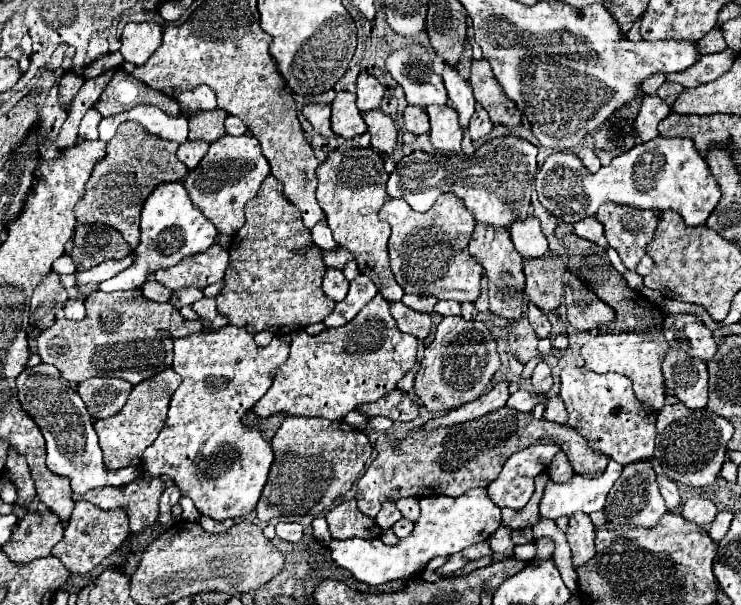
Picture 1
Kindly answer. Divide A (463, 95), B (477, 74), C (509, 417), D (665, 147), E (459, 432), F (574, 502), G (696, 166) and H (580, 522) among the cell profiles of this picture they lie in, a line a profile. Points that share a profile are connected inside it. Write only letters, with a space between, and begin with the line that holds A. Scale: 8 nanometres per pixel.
A
B
C E
D G
F
H

